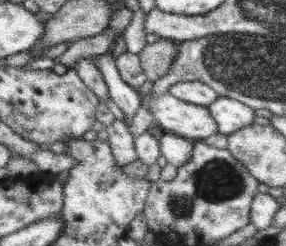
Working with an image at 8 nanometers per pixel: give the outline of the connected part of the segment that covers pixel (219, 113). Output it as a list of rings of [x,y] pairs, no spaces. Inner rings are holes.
[[[219,96],[207,108],[218,132],[225,136],[254,123],[256,117],[251,107],[228,97]]]

